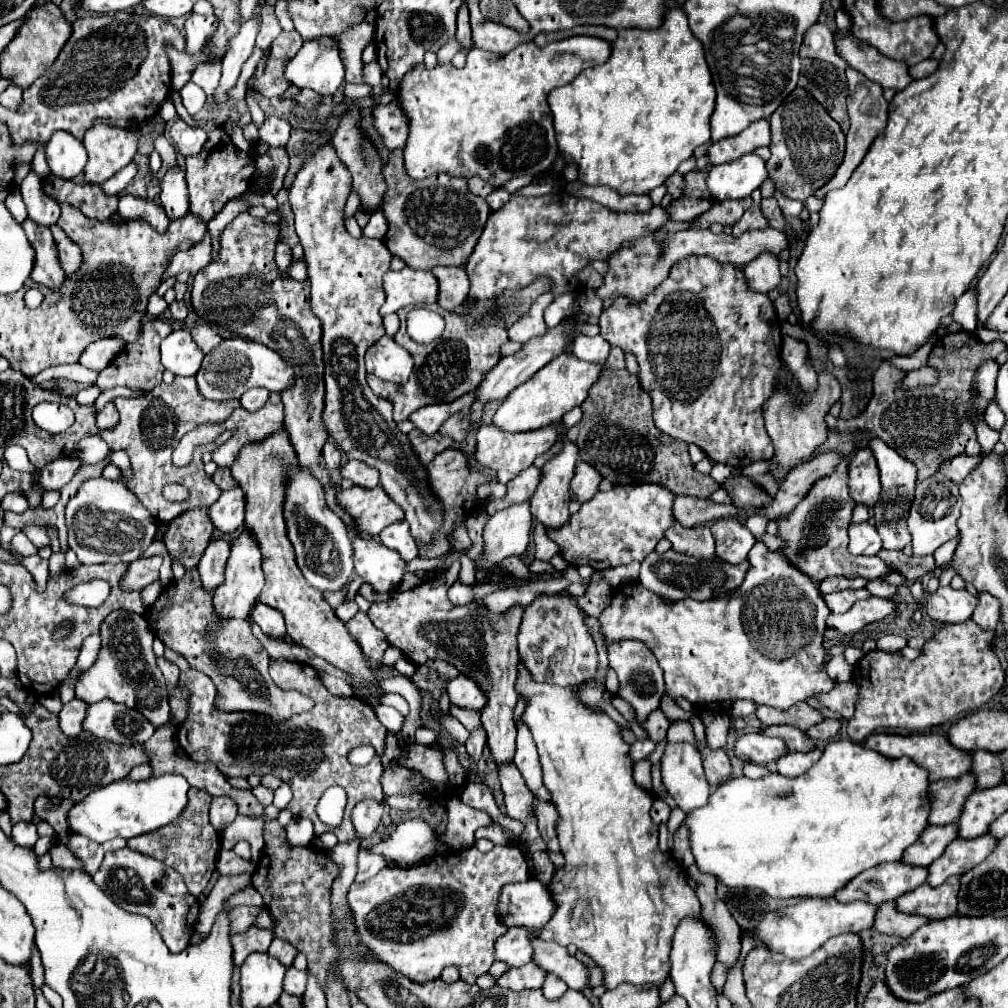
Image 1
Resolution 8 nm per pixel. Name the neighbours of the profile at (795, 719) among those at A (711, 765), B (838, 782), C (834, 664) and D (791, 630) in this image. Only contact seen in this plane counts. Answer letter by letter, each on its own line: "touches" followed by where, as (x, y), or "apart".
A: apart
B: apart
C: apart
D: touches (778, 709)

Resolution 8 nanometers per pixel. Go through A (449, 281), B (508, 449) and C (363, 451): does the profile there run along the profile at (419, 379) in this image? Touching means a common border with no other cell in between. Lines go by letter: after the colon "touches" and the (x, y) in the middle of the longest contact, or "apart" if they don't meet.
A: touches (443, 308)
B: apart
C: touches (382, 398)

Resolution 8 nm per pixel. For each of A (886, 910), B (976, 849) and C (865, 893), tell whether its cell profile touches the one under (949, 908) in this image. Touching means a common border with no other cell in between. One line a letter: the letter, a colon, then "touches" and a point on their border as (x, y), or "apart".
A: touches (909, 914)
B: touches (942, 883)
C: touches (910, 891)

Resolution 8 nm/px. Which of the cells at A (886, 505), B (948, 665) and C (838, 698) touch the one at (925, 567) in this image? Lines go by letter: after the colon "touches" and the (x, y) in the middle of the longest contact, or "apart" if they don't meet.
A: touches (891, 550)
B: apart
C: apart

